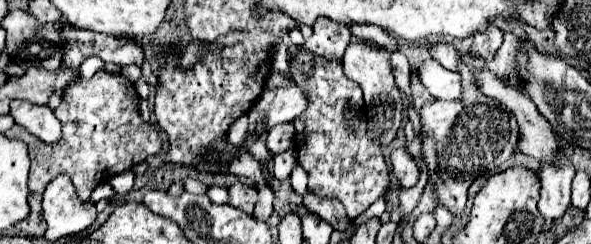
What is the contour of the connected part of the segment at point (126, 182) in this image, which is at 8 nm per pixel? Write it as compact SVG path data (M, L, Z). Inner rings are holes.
M126 171L126 173L120 173L116 175L110 185L114 187L116 193L128 193L132 189L132 171Z

